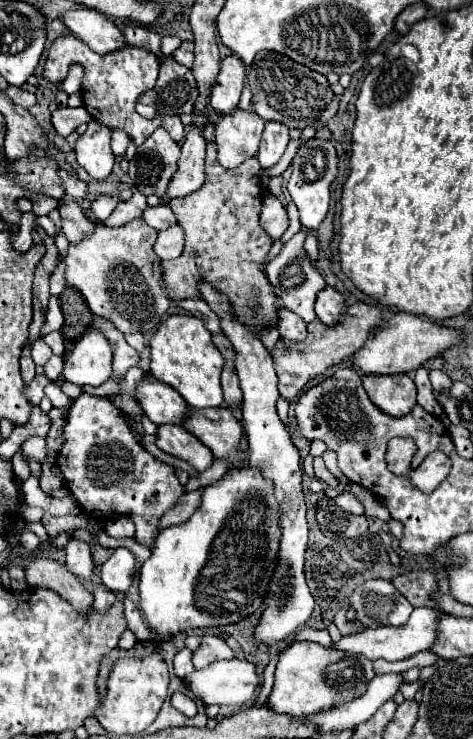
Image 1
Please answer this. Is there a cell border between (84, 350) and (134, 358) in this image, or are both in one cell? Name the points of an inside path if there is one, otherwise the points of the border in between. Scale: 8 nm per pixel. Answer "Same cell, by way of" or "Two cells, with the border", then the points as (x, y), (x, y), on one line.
Two cells, with the border (92, 327), (99, 328), (103, 333), (105, 333), (106, 338), (110, 341), (110, 344), (112, 344), (114, 353), (113, 376)

